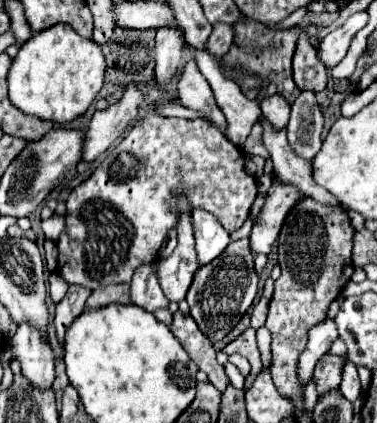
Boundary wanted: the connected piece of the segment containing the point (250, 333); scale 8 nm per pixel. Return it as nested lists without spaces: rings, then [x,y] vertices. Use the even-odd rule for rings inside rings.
[[[246,329],[236,341],[232,341],[230,345],[224,347],[224,353],[228,353],[228,355],[238,353],[238,355],[242,355],[242,357],[246,357],[250,361],[251,372],[245,378],[244,383],[244,387],[249,389],[262,370],[261,355],[260,351],[258,351],[258,345],[256,345],[256,331],[254,329]]]

